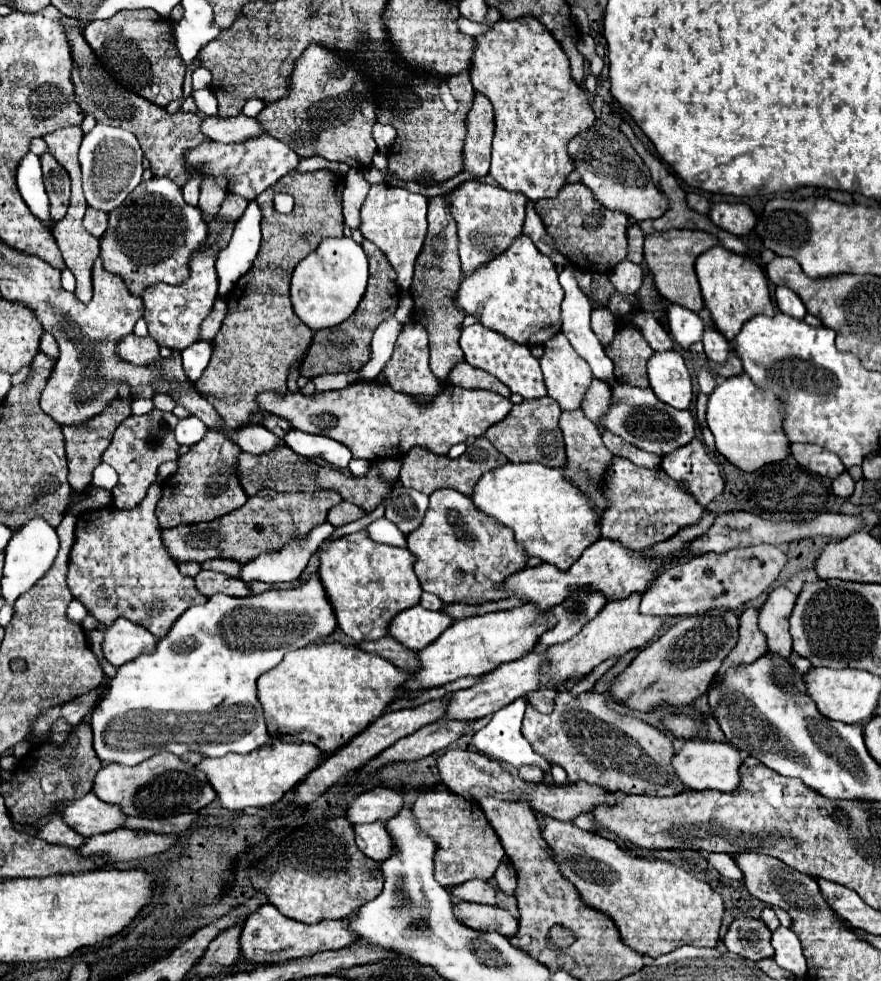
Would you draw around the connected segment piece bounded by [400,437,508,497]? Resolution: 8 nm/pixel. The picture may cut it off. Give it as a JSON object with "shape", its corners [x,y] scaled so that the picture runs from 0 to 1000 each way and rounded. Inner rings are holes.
{"shape":[[[540,445],[536,452],[531,452],[529,460],[520,466],[520,468],[511,468],[511,466],[502,466],[502,464],[493,464],[490,460],[481,458],[481,456],[468,456],[461,464],[459,464],[459,474],[454,478],[454,492],[459,496],[465,496],[465,498],[474,498],[484,505],[493,503],[495,498],[504,498],[504,496],[511,496],[511,498],[518,498],[527,505],[536,505],[538,503],[538,494],[543,492],[543,488],[552,482],[552,480],[558,480],[563,476],[570,476],[574,474],[577,468],[563,460],[563,456],[549,448],[549,445]]]}

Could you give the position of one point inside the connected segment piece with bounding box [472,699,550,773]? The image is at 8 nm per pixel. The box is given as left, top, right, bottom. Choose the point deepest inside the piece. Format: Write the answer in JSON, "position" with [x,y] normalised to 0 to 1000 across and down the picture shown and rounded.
{"position":[569,753]}

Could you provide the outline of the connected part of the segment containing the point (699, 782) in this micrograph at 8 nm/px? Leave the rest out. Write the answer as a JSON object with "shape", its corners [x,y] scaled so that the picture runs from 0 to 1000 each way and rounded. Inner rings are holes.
{"shape":[[[776,755],[772,766],[765,770],[763,780],[767,784],[767,790],[772,796],[788,806],[799,806],[799,804],[815,804],[815,806],[833,806],[838,802],[838,784],[842,780],[842,770],[838,764],[833,764],[829,757],[815,757],[815,755]]]}

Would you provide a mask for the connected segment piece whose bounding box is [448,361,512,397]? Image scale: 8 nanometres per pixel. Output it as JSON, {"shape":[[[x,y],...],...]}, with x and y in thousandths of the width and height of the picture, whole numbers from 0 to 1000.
{"shape":[[[529,368],[520,370],[511,382],[509,382],[509,390],[518,392],[518,394],[524,394],[524,397],[554,397],[554,399],[561,399],[561,401],[568,401],[570,405],[579,405],[579,397],[568,390],[563,384],[558,384],[556,380],[547,378],[547,376],[540,376],[540,374],[533,374]]]}

